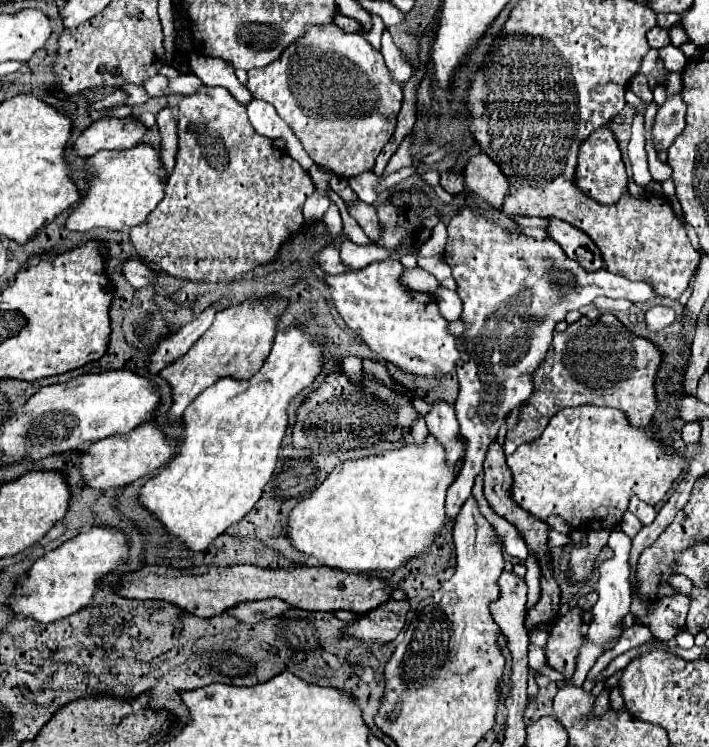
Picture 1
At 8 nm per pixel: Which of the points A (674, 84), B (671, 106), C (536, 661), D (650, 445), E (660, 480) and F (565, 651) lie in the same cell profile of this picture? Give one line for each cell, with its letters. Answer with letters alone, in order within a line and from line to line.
A
B
C
D E
F

